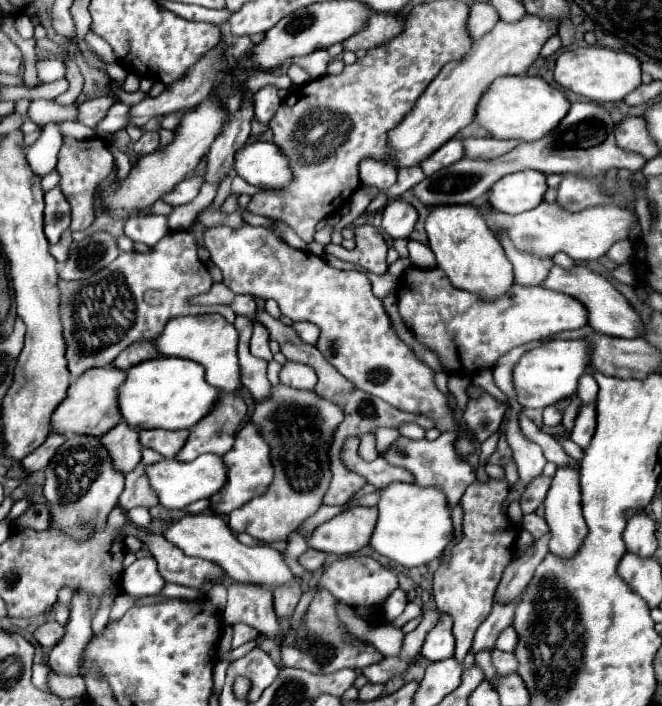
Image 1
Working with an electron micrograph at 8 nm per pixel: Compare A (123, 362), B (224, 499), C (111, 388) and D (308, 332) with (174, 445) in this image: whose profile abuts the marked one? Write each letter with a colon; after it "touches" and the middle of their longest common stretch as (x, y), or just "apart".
A: apart
B: apart
C: apart
D: apart

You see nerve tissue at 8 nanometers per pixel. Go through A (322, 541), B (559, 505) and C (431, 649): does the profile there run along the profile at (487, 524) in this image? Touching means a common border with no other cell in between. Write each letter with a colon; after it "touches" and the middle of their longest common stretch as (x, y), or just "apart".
A: apart
B: apart
C: touches (452, 632)

